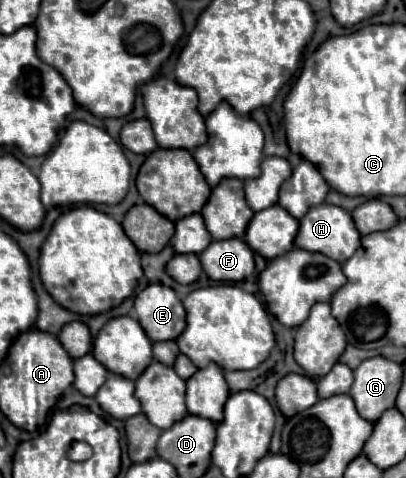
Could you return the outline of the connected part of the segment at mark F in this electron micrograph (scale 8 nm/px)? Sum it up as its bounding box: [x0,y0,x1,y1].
[199,240,253,282]

